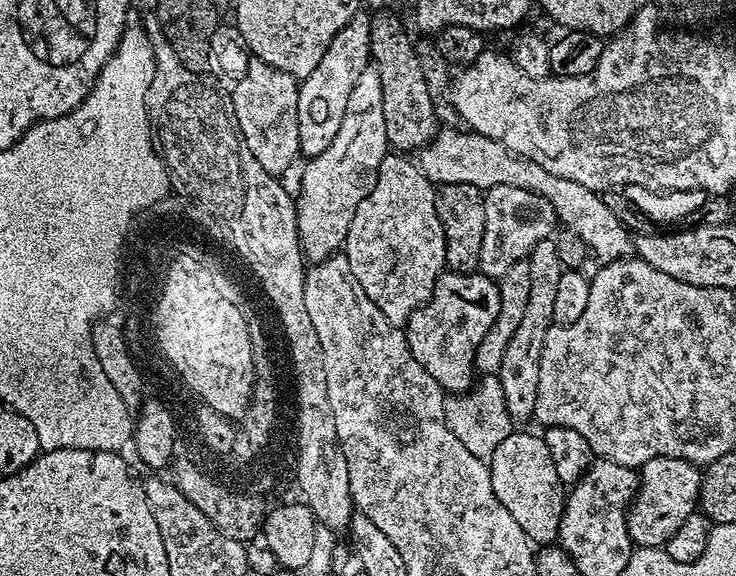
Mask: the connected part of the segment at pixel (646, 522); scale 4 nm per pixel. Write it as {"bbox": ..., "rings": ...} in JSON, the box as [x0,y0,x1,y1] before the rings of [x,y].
{"bbox":[628,457,701,548],"rings":[[[670,457],[650,458],[638,469],[640,487],[636,489],[636,498],[628,510],[628,533],[636,548],[664,548],[670,538],[678,531],[678,526],[690,518],[690,514],[697,511],[700,503],[701,469],[688,460]]]}

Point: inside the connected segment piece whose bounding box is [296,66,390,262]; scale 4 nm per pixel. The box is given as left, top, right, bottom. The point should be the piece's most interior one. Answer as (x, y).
(334, 182)

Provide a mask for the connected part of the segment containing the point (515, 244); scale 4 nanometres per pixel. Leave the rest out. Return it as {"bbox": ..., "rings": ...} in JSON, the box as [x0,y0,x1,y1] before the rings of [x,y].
{"bbox":[479,186,558,281],"rings":[[[494,186],[484,192],[486,230],[482,234],[482,254],[479,275],[499,281],[519,260],[527,260],[538,242],[557,231],[558,221],[554,206],[533,192],[514,186]]]}

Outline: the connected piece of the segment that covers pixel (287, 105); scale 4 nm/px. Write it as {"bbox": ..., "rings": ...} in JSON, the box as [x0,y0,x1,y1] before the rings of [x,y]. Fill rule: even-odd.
{"bbox":[230,58,301,177],"rings":[[[255,58],[247,61],[244,73],[240,76],[240,81],[230,92],[230,107],[232,117],[236,119],[236,129],[240,132],[240,139],[244,141],[244,149],[248,155],[262,166],[262,170],[269,172],[271,176],[283,177],[283,172],[295,162],[296,156],[301,155],[300,139],[298,138],[298,94],[300,86],[297,77],[286,74],[274,66]]]}

